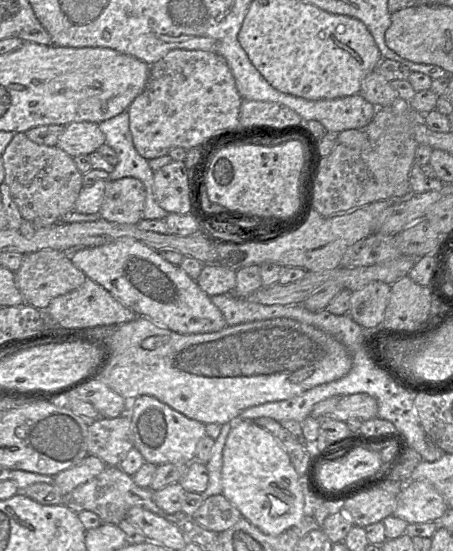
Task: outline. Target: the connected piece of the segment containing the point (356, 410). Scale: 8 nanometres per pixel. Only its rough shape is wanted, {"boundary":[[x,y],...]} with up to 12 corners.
{"boundary":[[366,393],[342,396],[325,417],[349,418],[377,417],[378,404]]}

